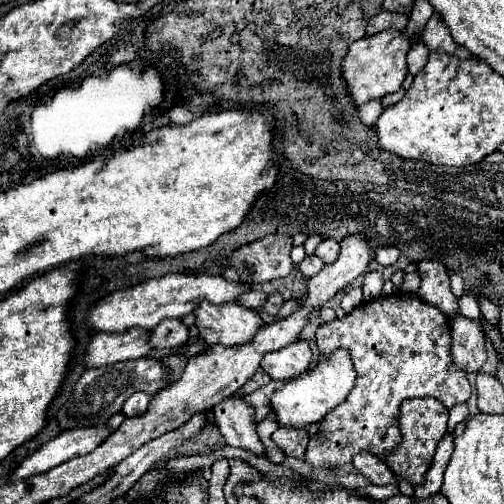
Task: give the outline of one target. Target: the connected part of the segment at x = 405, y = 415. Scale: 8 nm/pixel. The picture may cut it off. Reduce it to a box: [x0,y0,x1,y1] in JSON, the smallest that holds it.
[384,398,448,486]

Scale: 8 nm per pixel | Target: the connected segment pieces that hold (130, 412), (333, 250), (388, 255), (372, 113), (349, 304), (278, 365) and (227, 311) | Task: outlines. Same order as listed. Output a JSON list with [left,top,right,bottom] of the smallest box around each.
[[122,392,152,418],[314,238,338,264],[374,246,400,266],[358,100,382,126],[342,288,362,312],[262,340,312,382],[196,302,264,346]]

